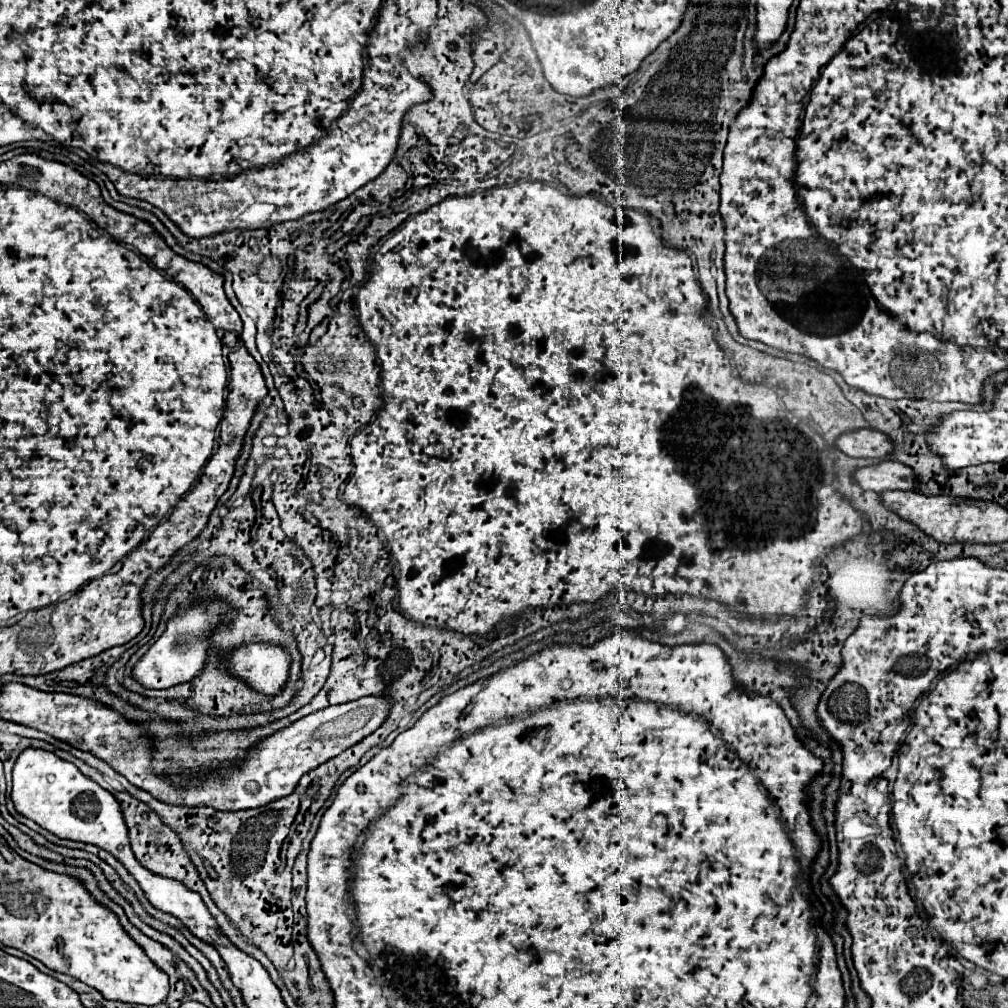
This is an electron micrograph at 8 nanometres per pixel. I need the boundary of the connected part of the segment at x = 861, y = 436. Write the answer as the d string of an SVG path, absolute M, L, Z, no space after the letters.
M875 429L849 431L837 437L835 447L849 457L885 457L889 455L889 441Z

